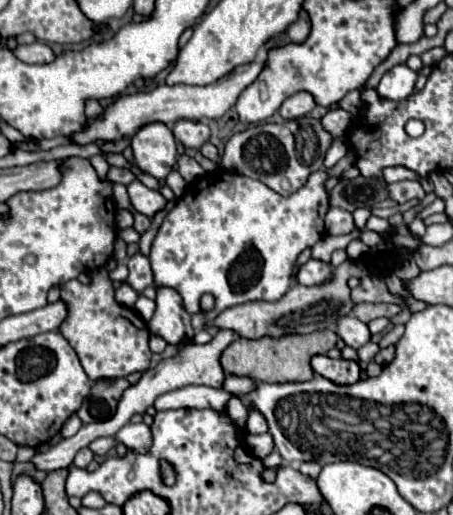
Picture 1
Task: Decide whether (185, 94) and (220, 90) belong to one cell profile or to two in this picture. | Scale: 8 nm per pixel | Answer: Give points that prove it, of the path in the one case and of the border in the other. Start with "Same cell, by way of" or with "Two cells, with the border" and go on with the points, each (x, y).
Same cell, by way of (203, 95)

